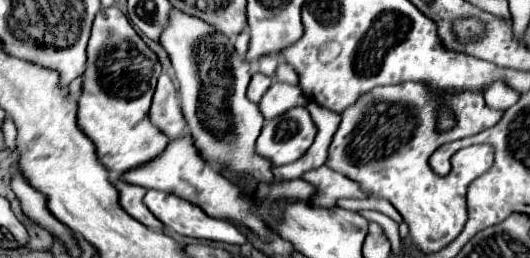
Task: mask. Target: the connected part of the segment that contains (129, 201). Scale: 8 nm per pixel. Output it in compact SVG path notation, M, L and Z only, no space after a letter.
M114 180L116 188L120 190L120 204L122 208L132 216L136 218L138 222L146 224L148 228L152 230L164 230L166 226L146 208L146 204L142 202L144 194L146 194L146 188L140 188L140 186L132 186L132 184L124 184L120 180Z

